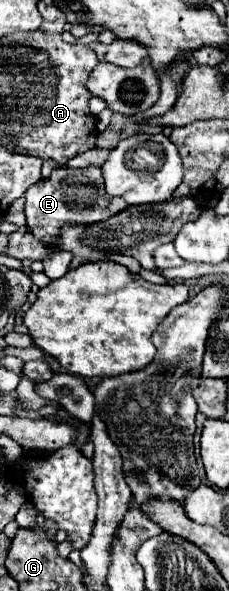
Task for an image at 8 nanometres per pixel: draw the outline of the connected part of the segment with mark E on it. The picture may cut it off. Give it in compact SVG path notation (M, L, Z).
M56 168L52 170L50 180L38 182L26 190L26 226L28 230L42 242L56 242L60 236L60 228L70 226L90 226L104 222L106 218L126 210L126 202L122 198L110 198L104 190L102 172L98 168L72 170L72 168Z

